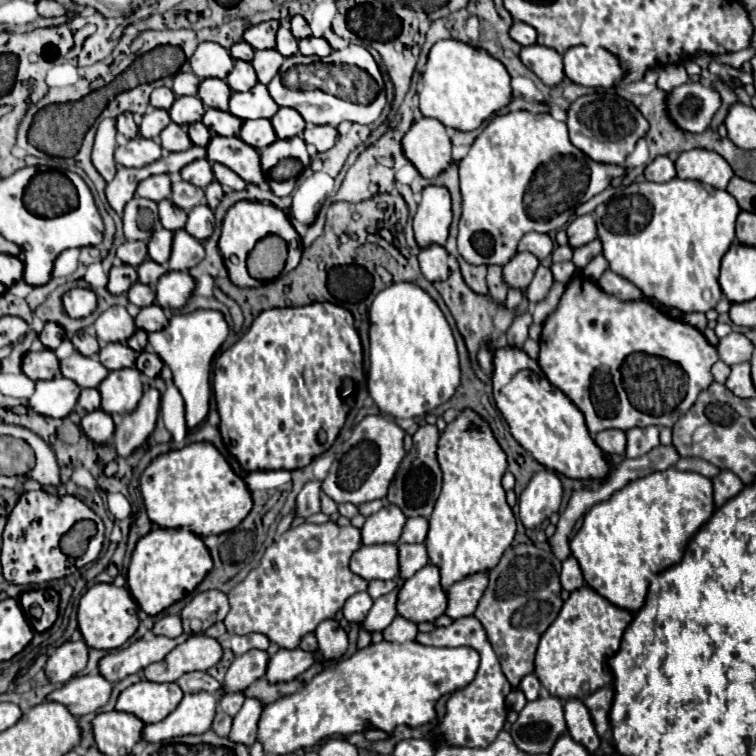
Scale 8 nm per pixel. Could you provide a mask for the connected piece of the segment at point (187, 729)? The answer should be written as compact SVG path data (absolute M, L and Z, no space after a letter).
M194 692L186 694L178 708L170 712L162 722L146 724L144 728L144 740L146 742L162 742L170 740L174 736L186 736L186 734L204 734L210 730L216 708L218 708L218 696L210 692Z

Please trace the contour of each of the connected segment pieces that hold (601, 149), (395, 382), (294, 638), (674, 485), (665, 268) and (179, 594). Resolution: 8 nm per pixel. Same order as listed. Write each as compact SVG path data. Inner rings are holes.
M588 94L580 96L568 108L568 130L570 140L576 148L580 148L586 156L604 164L622 164L626 156L634 150L636 142L648 132L650 124L642 116L642 112L628 100L616 94Z
M394 282L370 306L368 392L380 412L396 420L422 416L448 402L460 384L452 328L438 304L412 282Z
M304 522L300 526L286 530L266 548L260 564L252 572L248 572L248 576L228 592L230 612L224 618L226 630L230 634L262 632L280 648L290 648L290 650L298 648L300 638L304 634L314 632L322 620L332 618L352 594L368 588L368 582L350 570L350 558L360 546L362 546L362 534L360 534L360 528L356 526L338 526L336 522L326 522L326 524ZM310 538L318 540L316 550L306 548L306 542Z
M676 468L652 472L626 484L610 500L594 504L584 516L582 528L572 538L570 550L590 588L618 608L638 612L646 602L650 576L682 560L688 540L712 512L710 478Z
M672 178L670 182L634 182L612 202L606 202L602 212L596 210L598 236L602 240L602 252L610 262L610 270L618 276L630 280L634 286L642 288L644 294L654 296L666 306L676 306L682 312L708 312L712 310L720 296L722 288L718 284L720 260L736 238L734 226L740 214L740 206L732 194L726 190L712 188L698 180L680 180Z
M158 528L150 530L136 544L128 568L128 588L138 606L146 614L158 616L170 604L190 594L204 580L210 568L212 568L212 558L200 536L192 534L186 528L174 528L174 530Z

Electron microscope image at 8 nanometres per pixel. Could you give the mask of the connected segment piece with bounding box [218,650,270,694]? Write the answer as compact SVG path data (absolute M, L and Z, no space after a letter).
M252 650L242 656L236 656L226 672L224 688L218 694L246 690L254 680L266 674L268 660L270 660L270 654L266 650Z

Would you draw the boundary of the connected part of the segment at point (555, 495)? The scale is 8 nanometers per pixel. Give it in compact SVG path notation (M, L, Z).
M540 470L532 476L532 480L528 482L518 500L520 520L526 528L538 528L544 520L558 512L560 504L562 504L560 478L552 470Z

